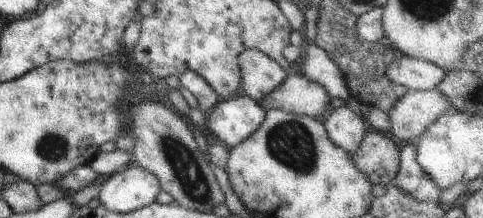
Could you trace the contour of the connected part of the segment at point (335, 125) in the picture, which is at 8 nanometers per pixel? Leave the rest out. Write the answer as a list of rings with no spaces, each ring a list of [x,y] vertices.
[[[348,105],[332,110],[326,116],[324,126],[328,138],[349,154],[358,150],[368,131],[365,118],[356,115]]]

